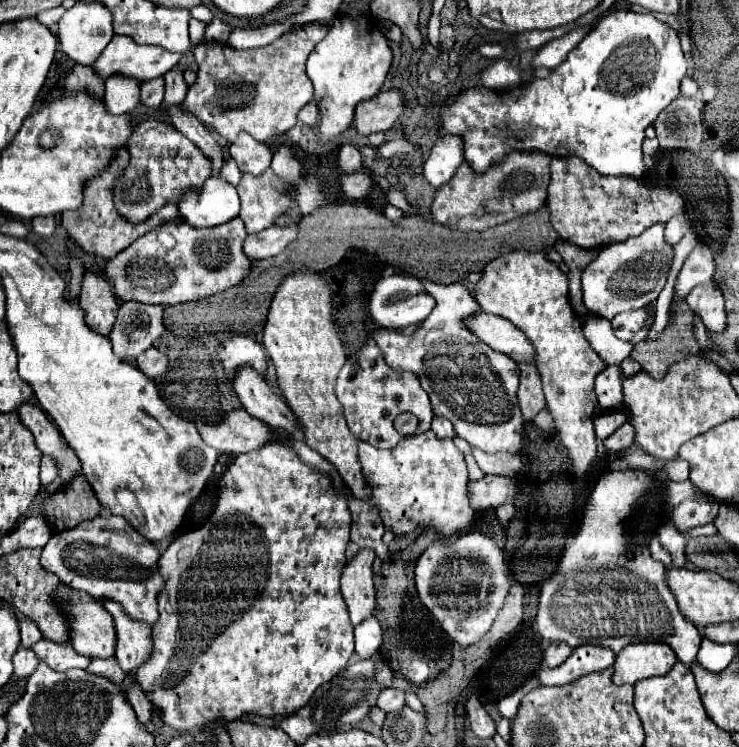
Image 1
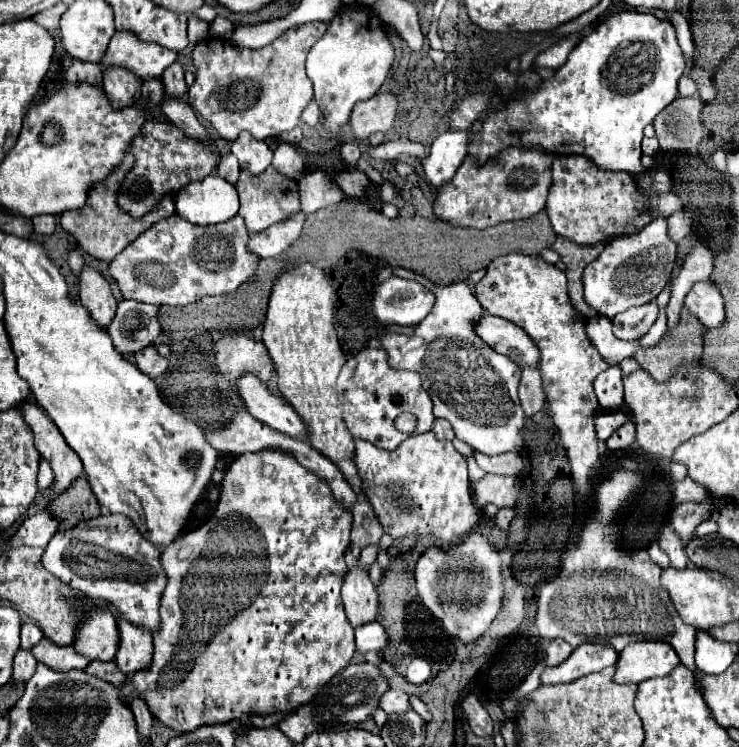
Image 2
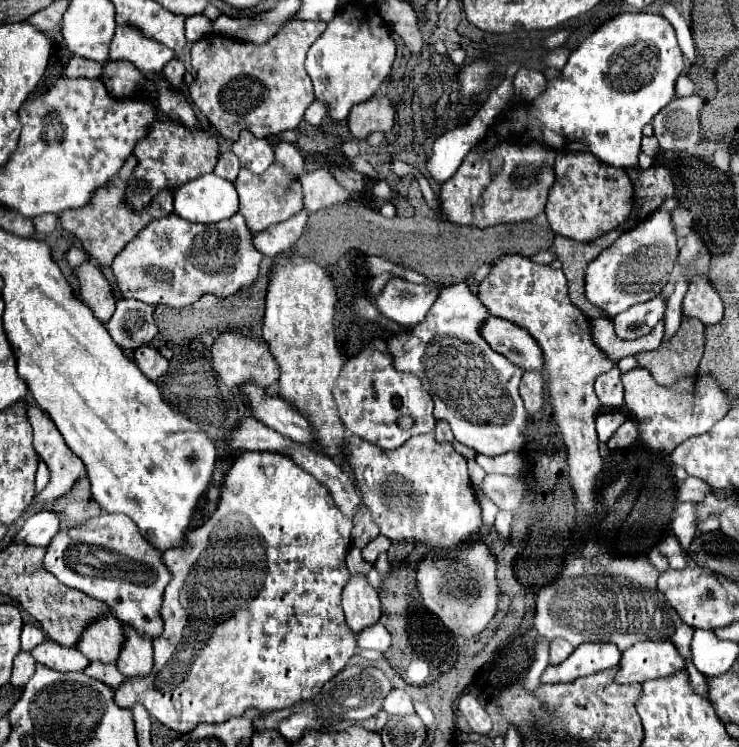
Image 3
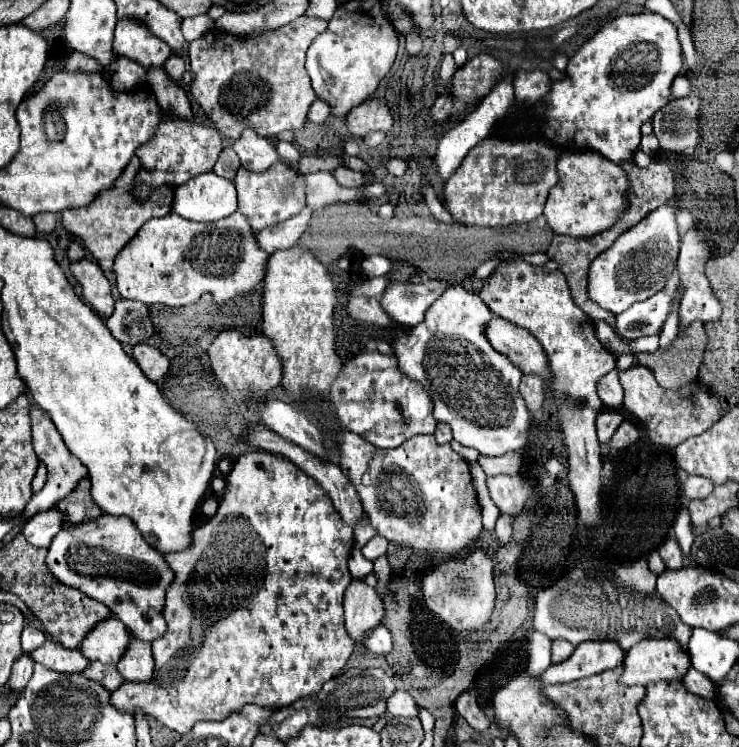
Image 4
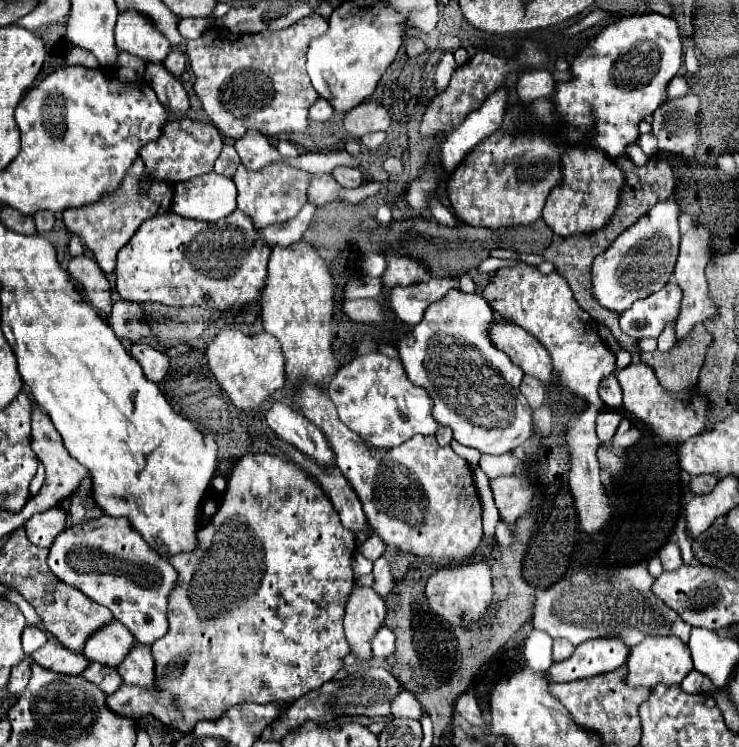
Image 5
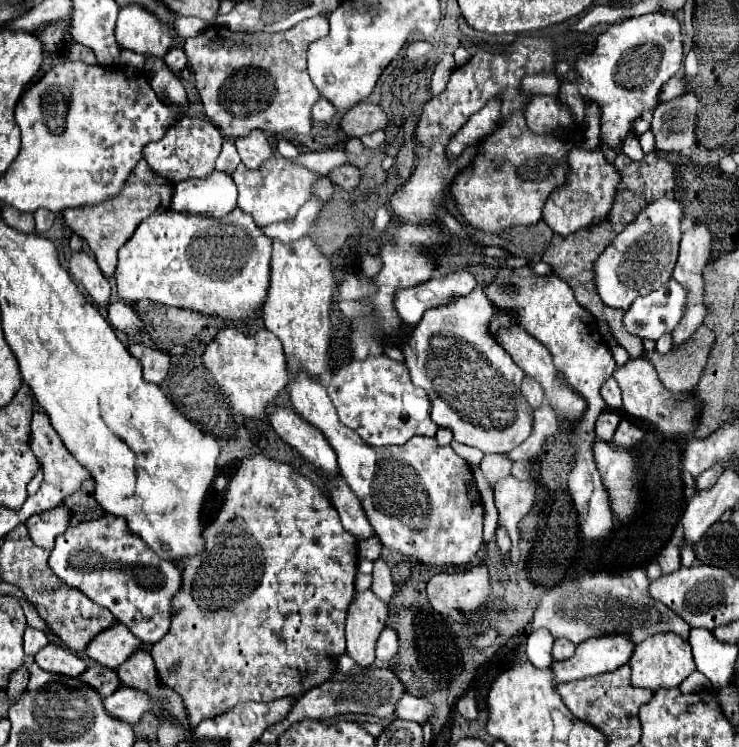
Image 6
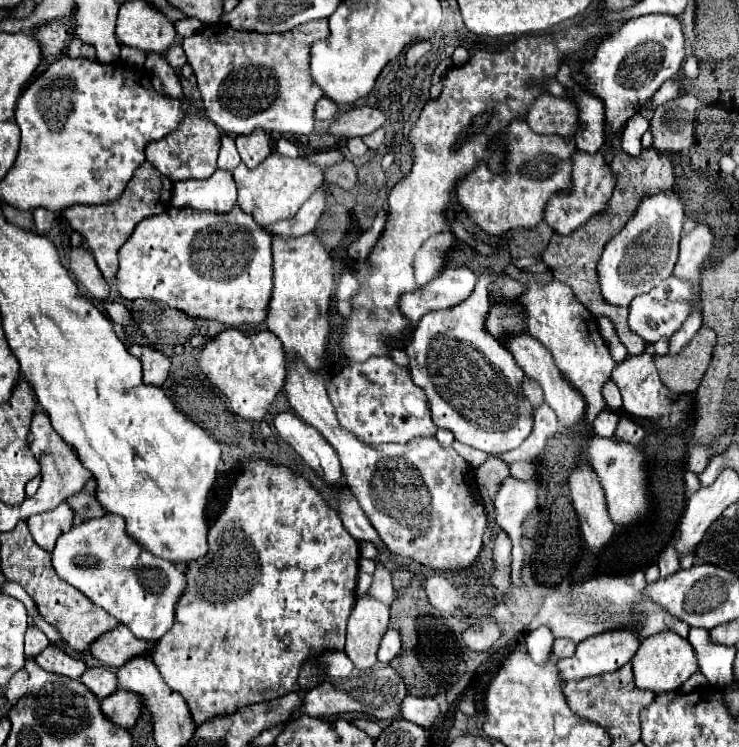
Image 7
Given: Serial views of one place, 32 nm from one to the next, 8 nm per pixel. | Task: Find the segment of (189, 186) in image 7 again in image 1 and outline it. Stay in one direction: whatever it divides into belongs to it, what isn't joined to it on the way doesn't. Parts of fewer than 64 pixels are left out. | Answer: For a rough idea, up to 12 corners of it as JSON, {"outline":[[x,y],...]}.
{"outline":[[212,176],[178,208],[190,226],[212,228],[236,218],[232,184]]}

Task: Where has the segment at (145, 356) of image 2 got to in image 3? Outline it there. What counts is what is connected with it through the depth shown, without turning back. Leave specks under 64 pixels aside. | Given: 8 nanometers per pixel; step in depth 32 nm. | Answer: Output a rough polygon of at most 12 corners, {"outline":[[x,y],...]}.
{"outline":[[152,346],[138,348],[138,368],[156,380],[168,370],[168,360]]}

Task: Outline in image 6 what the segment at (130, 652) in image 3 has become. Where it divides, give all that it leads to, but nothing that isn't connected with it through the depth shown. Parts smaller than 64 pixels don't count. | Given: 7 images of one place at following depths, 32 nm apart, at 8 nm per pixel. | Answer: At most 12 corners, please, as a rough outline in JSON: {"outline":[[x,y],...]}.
{"outline":[[138,648],[116,670],[122,686],[164,696],[148,648]]}

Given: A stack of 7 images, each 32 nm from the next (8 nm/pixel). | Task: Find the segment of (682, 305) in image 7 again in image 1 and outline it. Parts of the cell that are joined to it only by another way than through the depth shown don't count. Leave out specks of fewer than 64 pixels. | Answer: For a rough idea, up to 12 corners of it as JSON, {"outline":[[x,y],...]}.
{"outline":[[648,308],[612,320],[616,338],[630,340],[644,326]]}

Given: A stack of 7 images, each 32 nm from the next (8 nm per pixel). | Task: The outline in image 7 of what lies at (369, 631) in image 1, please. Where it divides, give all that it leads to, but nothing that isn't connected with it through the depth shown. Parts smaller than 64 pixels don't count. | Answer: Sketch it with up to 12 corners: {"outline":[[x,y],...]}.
{"outline":[[388,628],[380,640],[378,660],[388,664],[402,650],[400,634]]}

